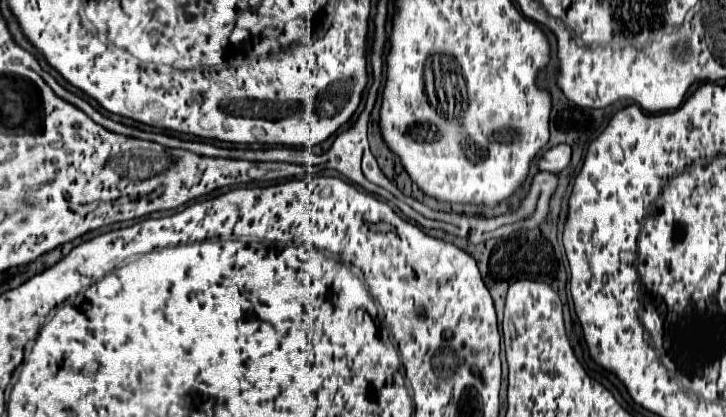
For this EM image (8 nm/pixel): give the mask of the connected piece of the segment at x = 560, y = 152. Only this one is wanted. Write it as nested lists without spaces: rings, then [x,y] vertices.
[[[557,145],[553,149],[549,149],[541,161],[539,161],[539,169],[541,171],[553,171],[559,173],[563,171],[571,161],[571,147],[569,145]]]

